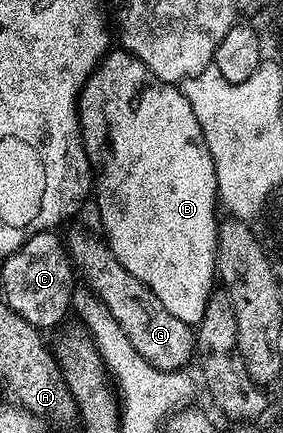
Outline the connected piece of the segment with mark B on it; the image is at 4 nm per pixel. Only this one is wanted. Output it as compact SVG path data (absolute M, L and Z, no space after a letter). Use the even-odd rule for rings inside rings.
M117 50L107 51L103 56L102 61L94 67L94 73L86 80L86 85L83 86L82 92L78 95L78 128L82 131L82 145L90 159L90 166L93 175L96 177L96 196L98 192L98 212L102 215L102 228L104 239L110 245L112 254L120 262L120 266L124 266L124 270L128 270L128 274L132 274L132 278L140 278L140 282L144 282L144 286L148 286L148 290L152 290L152 294L156 294L156 298L160 298L160 302L164 302L164 307L171 310L176 310L176 314L180 314L180 318L188 318L195 322L201 322L202 319L210 312L208 310L208 298L210 293L216 288L216 269L218 266L218 225L220 223L220 201L218 199L218 183L216 182L216 166L212 160L212 154L208 150L208 146L204 142L204 134L200 130L200 122L196 122L196 113L192 110L192 102L188 102L188 98L182 93L181 87L177 84L169 84L160 78L156 78L156 74L152 74L152 70L148 70L148 66L144 66L144 62L140 62L128 51Z

